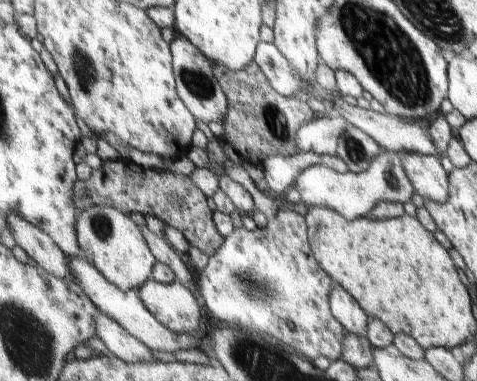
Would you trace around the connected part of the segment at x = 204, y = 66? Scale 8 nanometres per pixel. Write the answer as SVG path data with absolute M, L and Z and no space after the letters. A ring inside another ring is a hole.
M176 33L170 46L172 47L178 93L185 102L185 106L188 106L197 120L201 120L205 124L225 121L230 112L229 101L221 83L217 80L214 71L215 64L191 40L181 34Z

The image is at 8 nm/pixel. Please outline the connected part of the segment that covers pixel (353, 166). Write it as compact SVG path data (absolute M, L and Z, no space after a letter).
M350 124L339 138L337 155L351 171L361 174L369 170L377 154L381 154L381 149L376 139Z

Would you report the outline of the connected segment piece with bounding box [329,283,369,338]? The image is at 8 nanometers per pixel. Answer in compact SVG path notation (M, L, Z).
M335 283L329 300L331 300L333 314L336 315L337 320L343 324L344 328L357 336L367 338L367 317L369 316L357 299L353 298L344 286Z

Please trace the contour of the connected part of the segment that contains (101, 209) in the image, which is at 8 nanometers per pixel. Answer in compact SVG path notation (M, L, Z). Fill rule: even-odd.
M115 206L82 207L76 222L77 240L80 242L83 256L91 263L111 284L121 290L139 290L153 276L157 260L149 250L139 225L131 220L129 214L121 212Z

